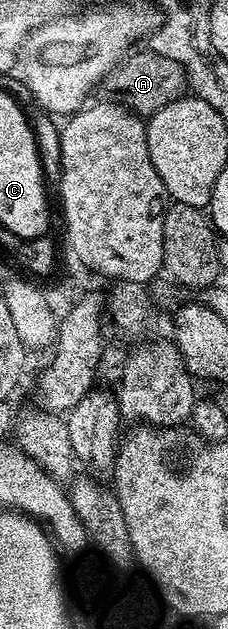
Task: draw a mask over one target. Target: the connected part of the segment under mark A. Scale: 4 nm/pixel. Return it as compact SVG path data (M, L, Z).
M141 49L135 50L126 56L113 71L107 73L105 79L100 84L100 91L103 91L105 98L111 103L118 103L121 107L134 112L139 117L149 117L156 114L160 109L164 109L164 105L168 105L172 101L183 98L187 94L187 82L185 69L171 58L162 57L159 53Z

